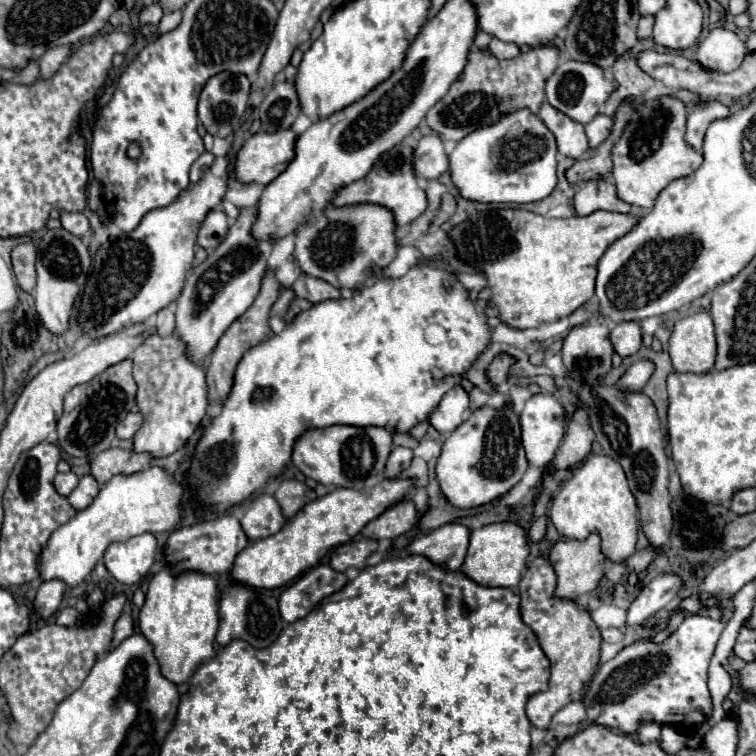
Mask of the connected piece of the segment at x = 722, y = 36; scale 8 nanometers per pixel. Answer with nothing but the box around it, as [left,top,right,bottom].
[696,28,748,72]

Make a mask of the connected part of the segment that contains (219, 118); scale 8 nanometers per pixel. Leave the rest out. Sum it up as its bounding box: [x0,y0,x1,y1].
[198,72,250,138]

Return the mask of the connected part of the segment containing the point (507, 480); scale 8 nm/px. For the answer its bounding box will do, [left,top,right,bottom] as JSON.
[436,406,528,510]

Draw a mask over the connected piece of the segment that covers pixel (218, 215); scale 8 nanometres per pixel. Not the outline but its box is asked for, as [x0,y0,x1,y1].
[198,210,228,248]

